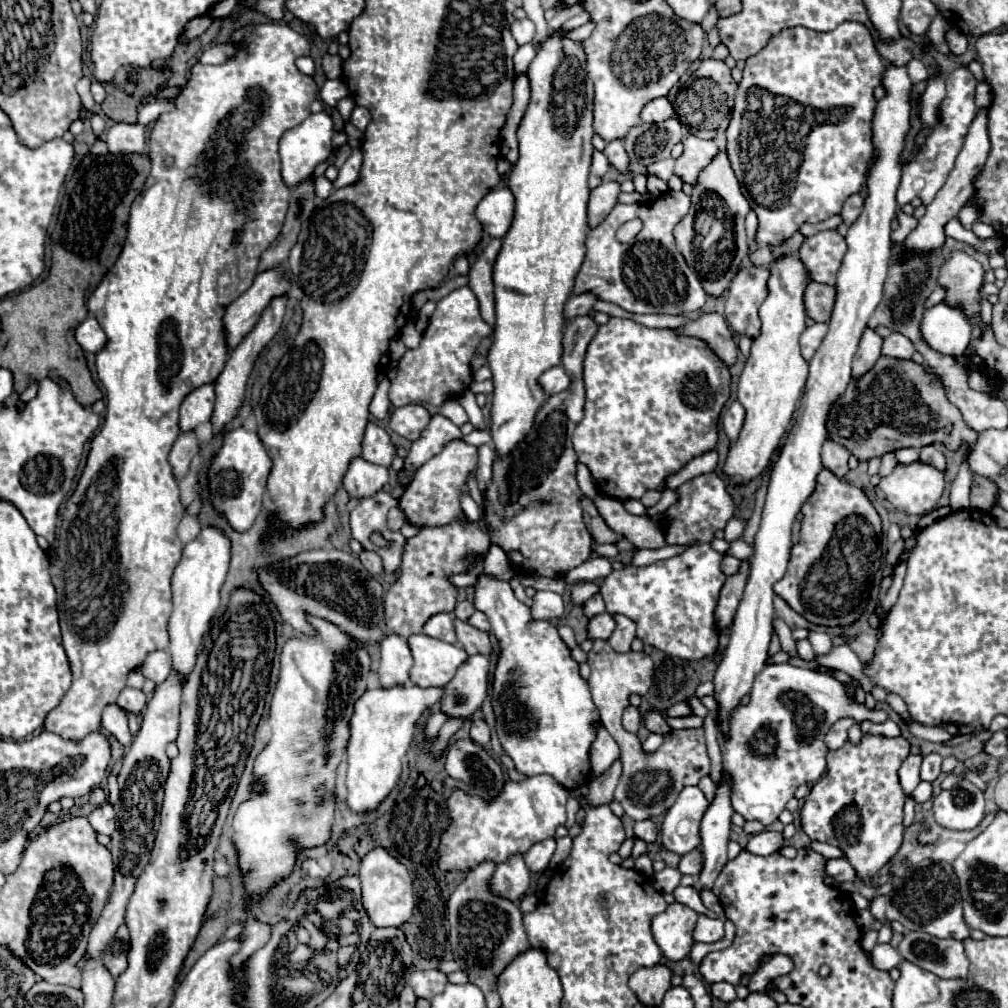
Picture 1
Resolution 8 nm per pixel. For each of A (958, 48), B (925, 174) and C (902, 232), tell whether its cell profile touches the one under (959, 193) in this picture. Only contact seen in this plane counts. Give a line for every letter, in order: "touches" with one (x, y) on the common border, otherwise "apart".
A: apart
B: touches (955, 159)
C: touches (912, 230)

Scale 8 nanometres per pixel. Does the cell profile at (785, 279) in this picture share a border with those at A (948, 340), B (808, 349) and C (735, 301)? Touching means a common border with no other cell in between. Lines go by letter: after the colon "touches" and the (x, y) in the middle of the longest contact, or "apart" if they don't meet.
A: apart
B: touches (800, 346)
C: touches (761, 303)

